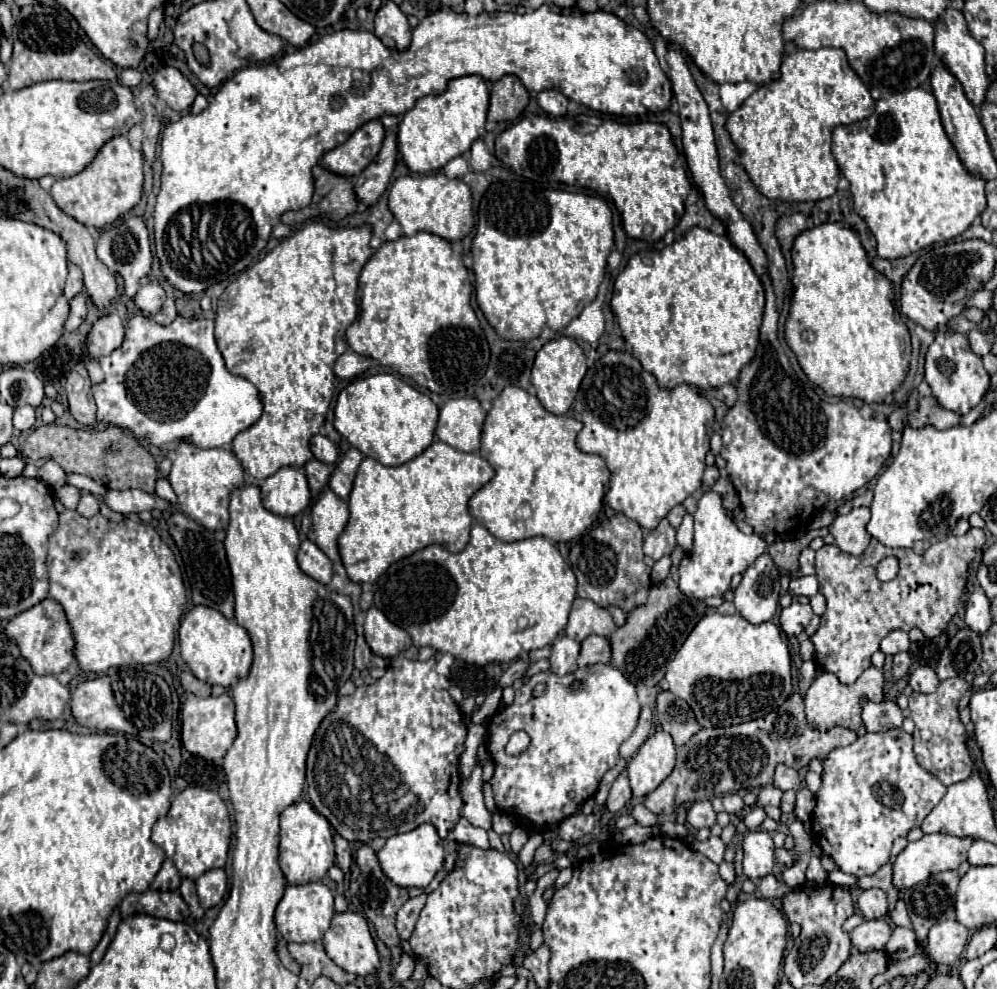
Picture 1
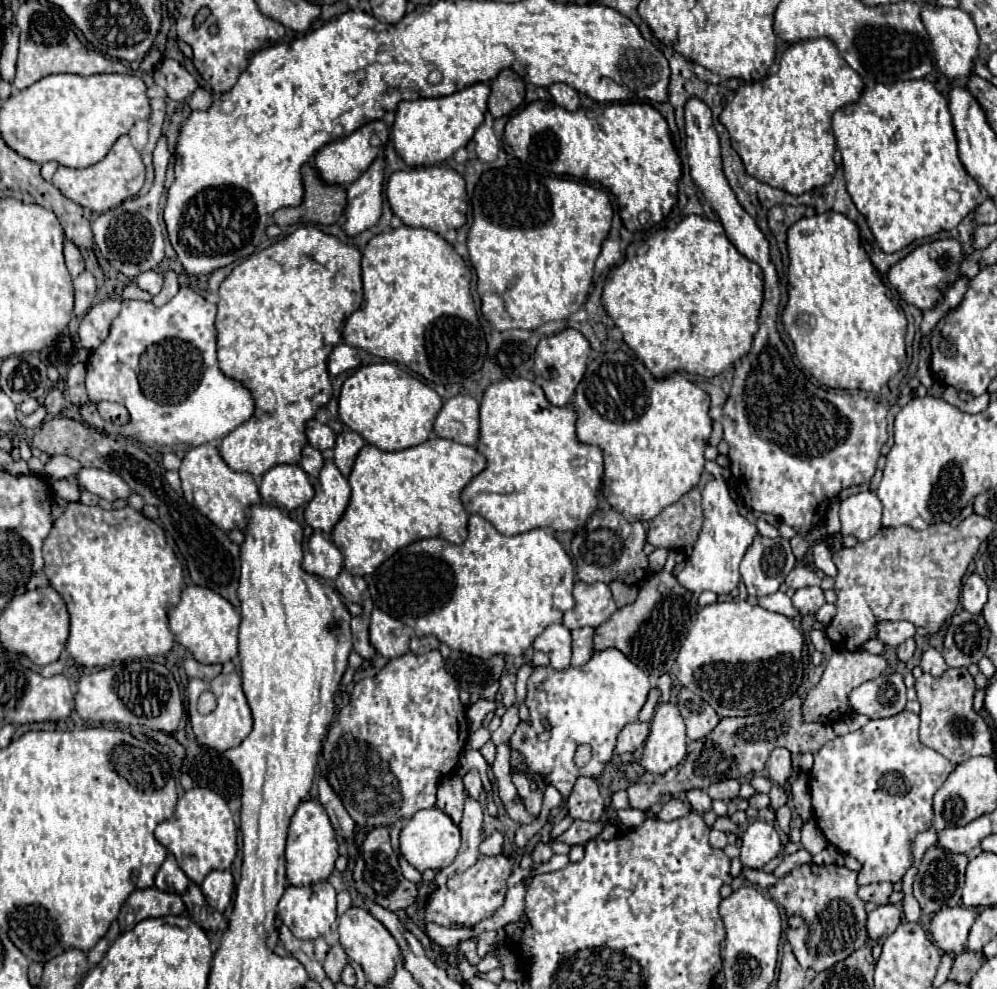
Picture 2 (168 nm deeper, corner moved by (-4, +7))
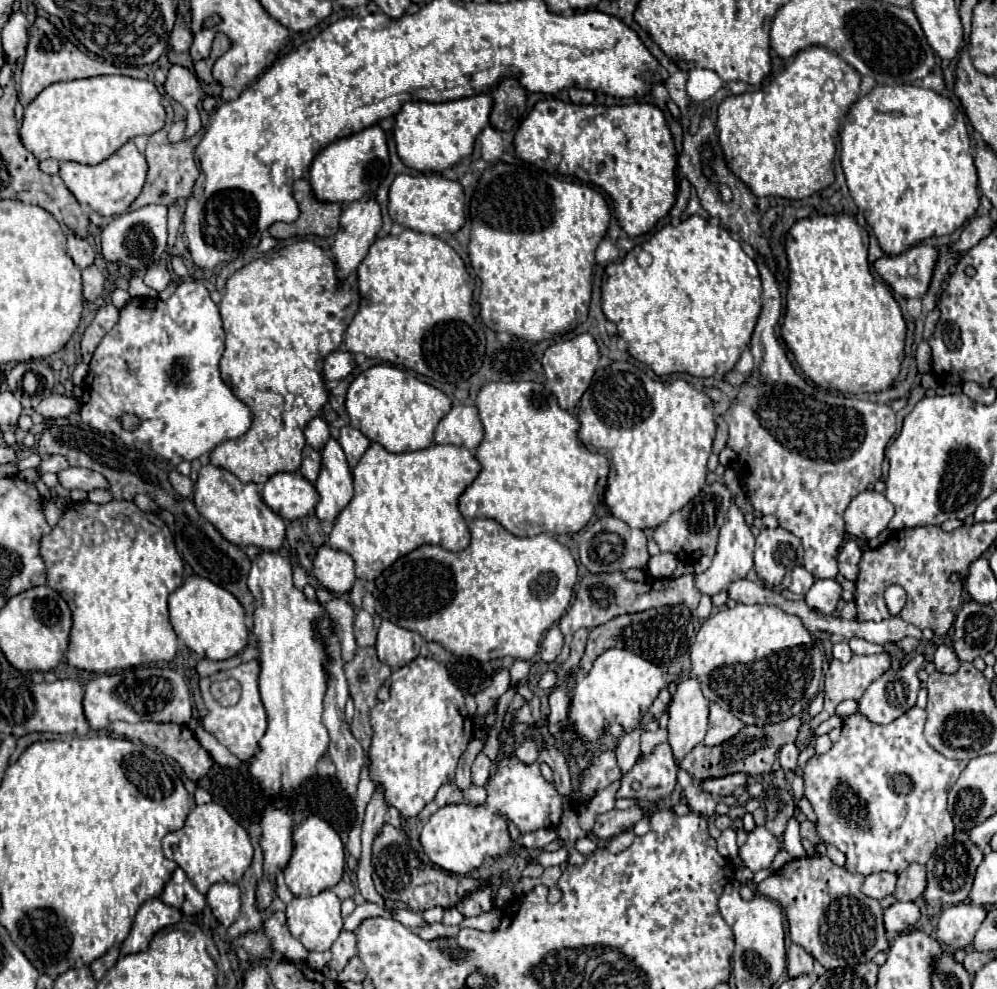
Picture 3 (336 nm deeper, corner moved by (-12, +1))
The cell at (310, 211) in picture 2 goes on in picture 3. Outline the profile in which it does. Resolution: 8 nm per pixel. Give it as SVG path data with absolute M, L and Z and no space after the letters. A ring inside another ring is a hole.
M301 178L293 184L295 198L299 202L301 216L291 222L277 222L273 224L271 236L273 238L293 238L293 236L333 236L339 230L339 218L341 218L341 204L337 202L321 202L315 198L309 180Z

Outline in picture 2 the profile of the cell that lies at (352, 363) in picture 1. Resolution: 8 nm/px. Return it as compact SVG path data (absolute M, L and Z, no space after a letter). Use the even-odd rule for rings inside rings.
M337 344L329 358L327 358L327 370L331 376L337 376L345 370L353 370L359 366L359 356L357 356L357 348L353 346L347 346L347 344Z

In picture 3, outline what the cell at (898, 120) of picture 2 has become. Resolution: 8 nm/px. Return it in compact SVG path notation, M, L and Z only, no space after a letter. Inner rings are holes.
M875 86L847 112L841 128L841 166L857 208L865 214L881 248L889 256L903 254L911 246L959 230L979 206L977 172L971 156L971 140L965 116L957 106L921 86Z

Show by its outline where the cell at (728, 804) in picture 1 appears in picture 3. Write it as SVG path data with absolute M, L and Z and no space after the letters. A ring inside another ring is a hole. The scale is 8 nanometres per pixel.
M739 772L739 774L725 776L725 778L705 780L705 782L701 782L699 786L701 786L705 792L713 794L713 796L731 796L733 790L735 790L737 786L745 786L745 782L747 782L747 776Z

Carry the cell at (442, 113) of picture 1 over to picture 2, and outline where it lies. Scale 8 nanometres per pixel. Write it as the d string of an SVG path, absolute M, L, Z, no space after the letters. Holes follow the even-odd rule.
M473 84L451 96L403 100L395 112L395 122L391 130L397 156L407 166L413 166L413 168L433 166L433 164L439 164L451 158L455 150L467 146L475 130L483 124L485 110L487 110L487 98L489 98L489 86Z

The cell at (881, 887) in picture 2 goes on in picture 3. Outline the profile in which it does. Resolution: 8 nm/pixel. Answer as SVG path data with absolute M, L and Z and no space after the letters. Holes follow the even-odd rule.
M889 872L871 874L871 876L865 878L861 892L863 892L865 896L869 896L869 898L883 900L885 896L893 894L893 890L895 890L895 880L897 880L897 876L895 876L895 874L889 874Z

